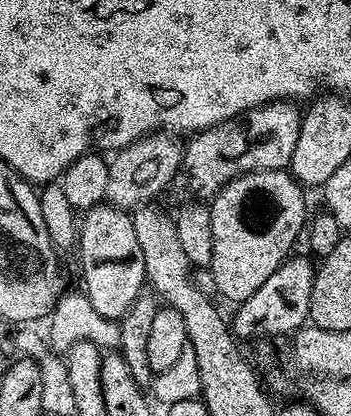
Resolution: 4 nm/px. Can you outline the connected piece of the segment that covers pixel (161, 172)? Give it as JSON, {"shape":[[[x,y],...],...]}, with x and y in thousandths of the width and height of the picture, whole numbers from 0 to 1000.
{"shape":[[[442,320],[368,344],[311,385],[308,450],[299,486],[345,507],[379,510],[385,498],[425,490],[462,457],[496,438],[501,416],[519,394],[521,346],[504,344],[484,320]]]}

